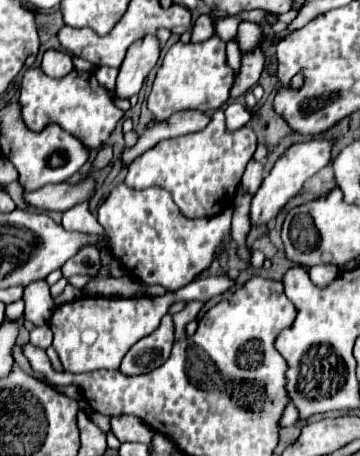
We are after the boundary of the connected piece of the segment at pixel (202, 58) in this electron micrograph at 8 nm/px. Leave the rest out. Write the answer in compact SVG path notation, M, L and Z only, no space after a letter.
M212 36L206 42L176 42L164 56L158 68L152 92L148 96L148 110L158 120L168 120L172 114L182 110L214 112L230 100L230 90L234 84L234 72L226 62L226 44Z

